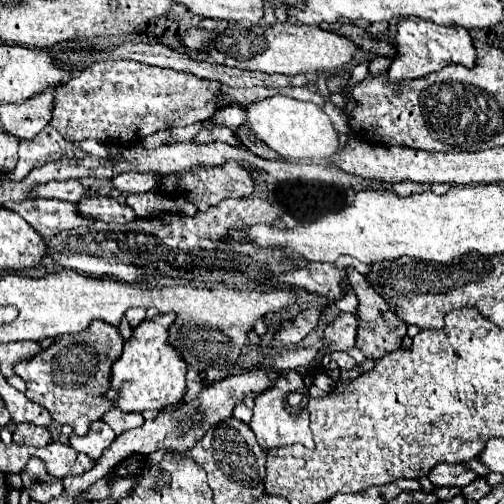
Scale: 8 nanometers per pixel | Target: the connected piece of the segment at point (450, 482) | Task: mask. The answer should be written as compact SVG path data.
M440 463L430 473L430 481L436 487L466 487L476 477L478 475L462 463Z

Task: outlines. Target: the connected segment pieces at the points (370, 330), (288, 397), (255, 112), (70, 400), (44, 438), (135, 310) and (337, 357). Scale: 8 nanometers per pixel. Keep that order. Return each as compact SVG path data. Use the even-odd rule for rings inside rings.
M348 267L348 279L350 279L350 285L354 287L356 295L358 295L358 309L356 309L356 319L358 319L358 335L356 335L356 347L368 357L368 359L380 359L384 357L386 353L392 353L396 349L400 349L402 345L402 339L406 335L406 321L402 321L394 310L390 307L388 302L376 291L370 289L370 285L366 283L366 279L354 271L352 267Z
M288 371L288 373L284 373L284 377L280 375L278 381L270 389L266 389L254 397L254 409L252 409L254 417L250 421L250 427L262 449L268 451L268 449L278 449L278 447L288 447L294 443L314 449L312 431L310 431L308 399L310 399L308 387L298 371Z
M272 95L248 105L246 113L248 113L248 125L256 133L256 137L282 157L328 159L340 147L332 121L314 103L298 101L288 95Z
M92 321L80 333L68 333L38 355L14 365L14 373L26 383L26 397L42 405L60 425L70 425L76 435L88 433L94 421L100 421L114 405L106 399L112 377L112 363L122 353L124 339L118 327L106 321Z
M18 423L14 425L14 441L18 445L32 445L32 447L44 447L52 441L52 435L46 427L40 425L28 425L28 423Z
M132 307L132 309L128 309L126 319L130 321L132 327L136 327L136 325L140 325L146 319L146 309L144 307Z
M334 351L334 353L332 353L332 359L334 359L334 361L338 363L338 367L344 369L344 371L350 371L350 369L356 367L356 361L354 361L346 351Z

